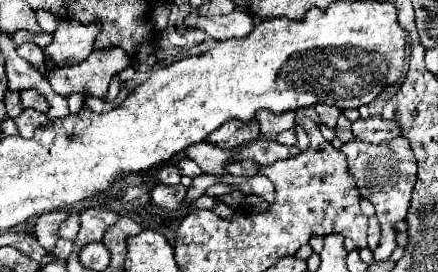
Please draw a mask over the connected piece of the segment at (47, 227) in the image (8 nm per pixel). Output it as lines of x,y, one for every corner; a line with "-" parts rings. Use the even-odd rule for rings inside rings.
53,211
53,213
45,213
35,221
33,233
37,237
37,241
41,243
41,247
45,247
47,251
53,249
53,245
59,241
59,223
67,219
65,211

